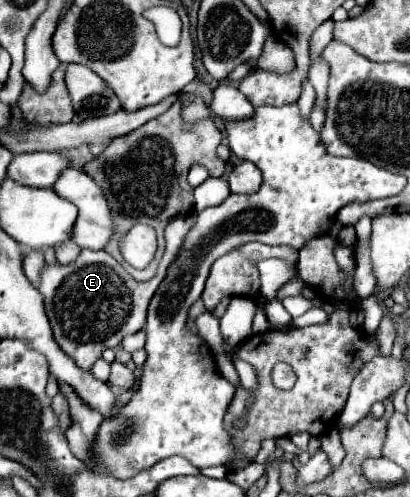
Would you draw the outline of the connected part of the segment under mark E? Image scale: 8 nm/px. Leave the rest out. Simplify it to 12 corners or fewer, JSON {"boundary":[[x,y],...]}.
{"boundary":[[194,216],[166,226],[156,276],[136,282],[110,254],[42,268],[54,340],[90,372],[144,326]]}

